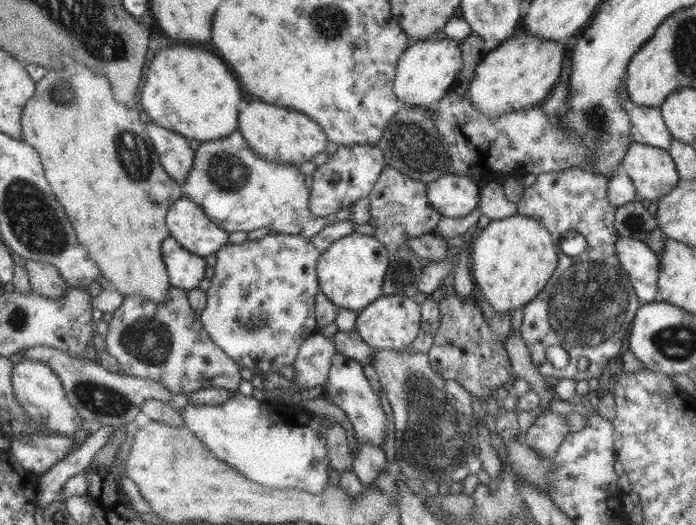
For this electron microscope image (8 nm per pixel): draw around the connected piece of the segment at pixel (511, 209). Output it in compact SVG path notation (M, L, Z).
M487 182L479 198L481 214L493 220L500 220L517 213L517 204L506 199L500 182Z

